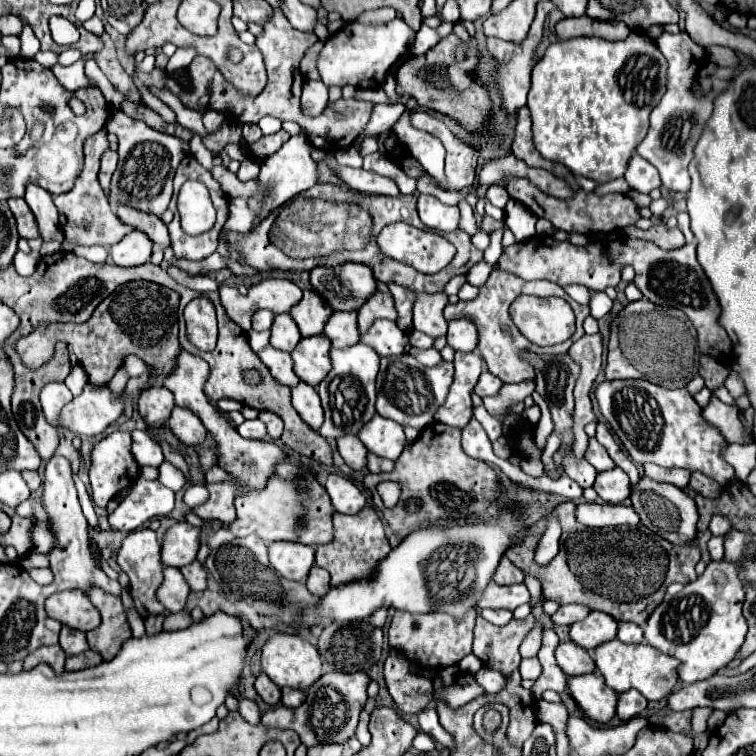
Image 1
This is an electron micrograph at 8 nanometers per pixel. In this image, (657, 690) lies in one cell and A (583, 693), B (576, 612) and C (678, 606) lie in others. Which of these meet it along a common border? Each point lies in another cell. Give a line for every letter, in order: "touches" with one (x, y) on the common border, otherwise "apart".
A: touches (606, 682)
B: apart
C: touches (668, 654)

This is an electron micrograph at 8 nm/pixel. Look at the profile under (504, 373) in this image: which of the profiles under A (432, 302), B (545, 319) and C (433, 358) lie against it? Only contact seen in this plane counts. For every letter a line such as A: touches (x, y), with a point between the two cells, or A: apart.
A: touches (443, 314)
B: touches (542, 297)
C: apart

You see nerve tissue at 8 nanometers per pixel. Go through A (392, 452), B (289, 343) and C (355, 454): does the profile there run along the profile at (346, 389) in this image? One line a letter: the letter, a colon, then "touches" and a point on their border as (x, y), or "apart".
A: touches (366, 423)
B: apart
C: touches (346, 434)

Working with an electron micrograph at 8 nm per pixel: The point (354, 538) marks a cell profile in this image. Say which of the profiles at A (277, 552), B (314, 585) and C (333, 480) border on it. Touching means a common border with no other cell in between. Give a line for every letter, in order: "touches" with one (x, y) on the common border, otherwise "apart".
A: touches (314, 555)
B: touches (326, 570)
C: touches (350, 514)

